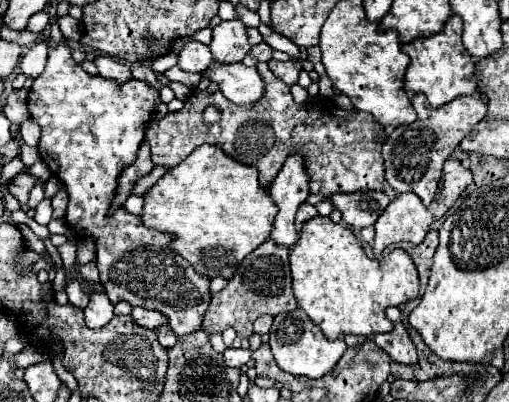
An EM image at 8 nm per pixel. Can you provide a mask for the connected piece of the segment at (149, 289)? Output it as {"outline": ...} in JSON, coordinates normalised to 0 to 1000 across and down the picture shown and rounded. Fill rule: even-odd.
{"outline":[[[94,95],[86,104],[94,109],[94,159],[59,219],[55,274],[59,294],[83,318],[79,393],[130,458],[138,493],[130,522],[134,562],[157,592],[189,592],[196,697],[220,756],[248,746],[259,761],[310,771],[330,786],[330,806],[350,836],[389,821],[413,746],[413,697],[385,682],[358,637],[330,617],[334,582],[287,567],[271,537],[251,532],[244,517],[212,537],[232,438],[263,403],[287,318],[310,259],[318,259],[310,224],[267,194],[232,209],[228,199],[177,189],[138,139],[130,100],[114,114],[98,114]],[[153,378],[169,378],[169,398],[157,398]]]}

